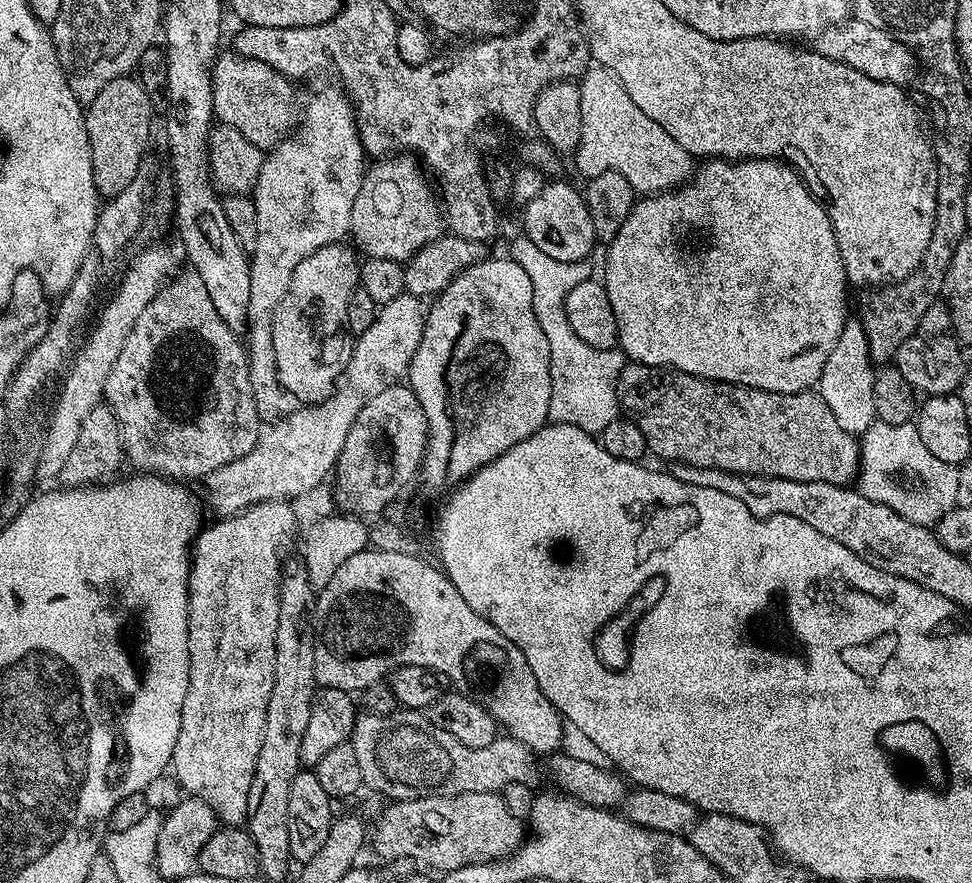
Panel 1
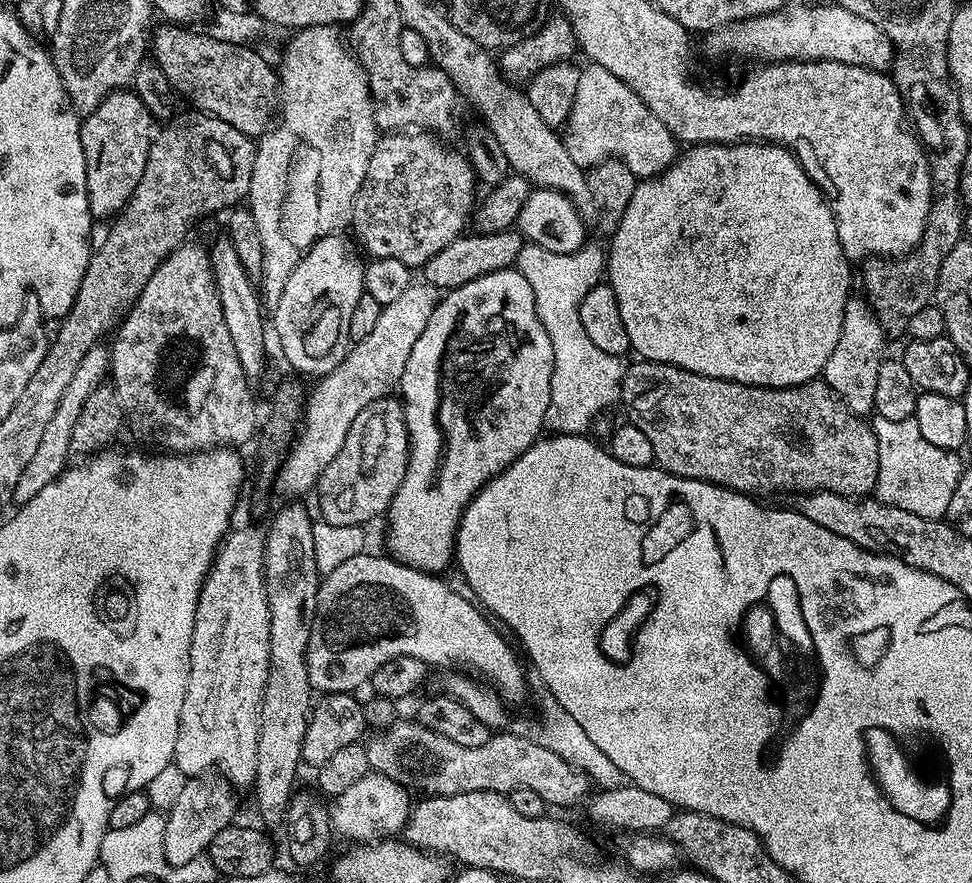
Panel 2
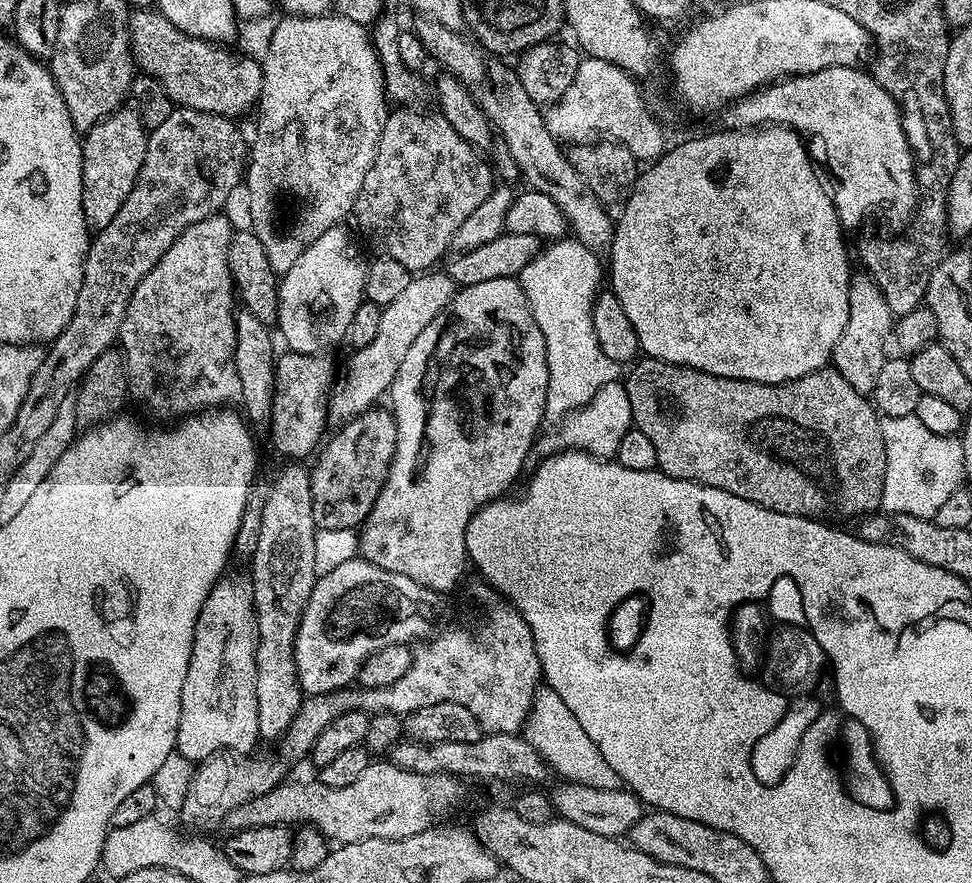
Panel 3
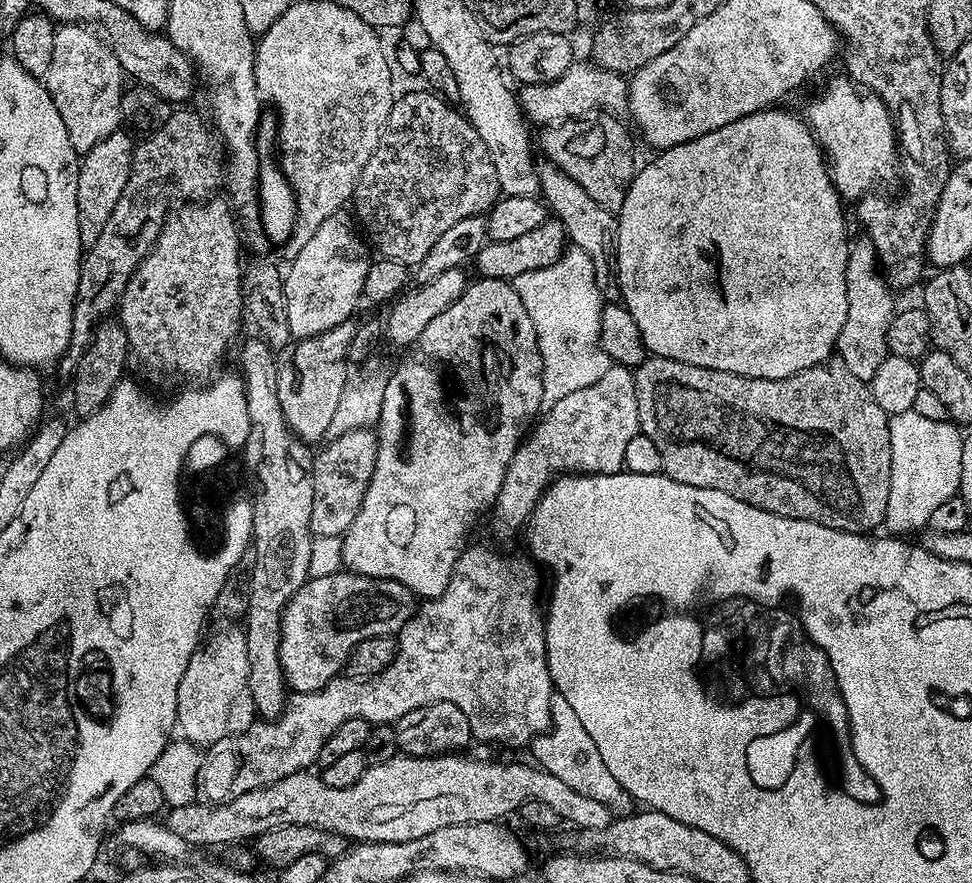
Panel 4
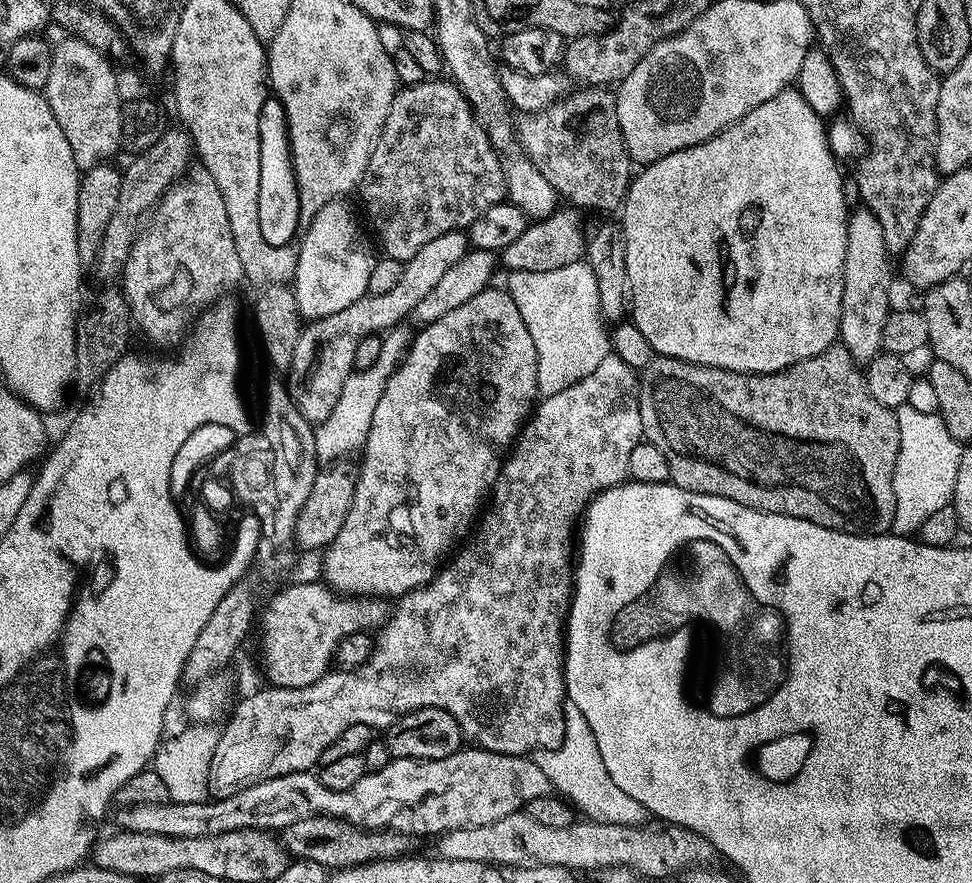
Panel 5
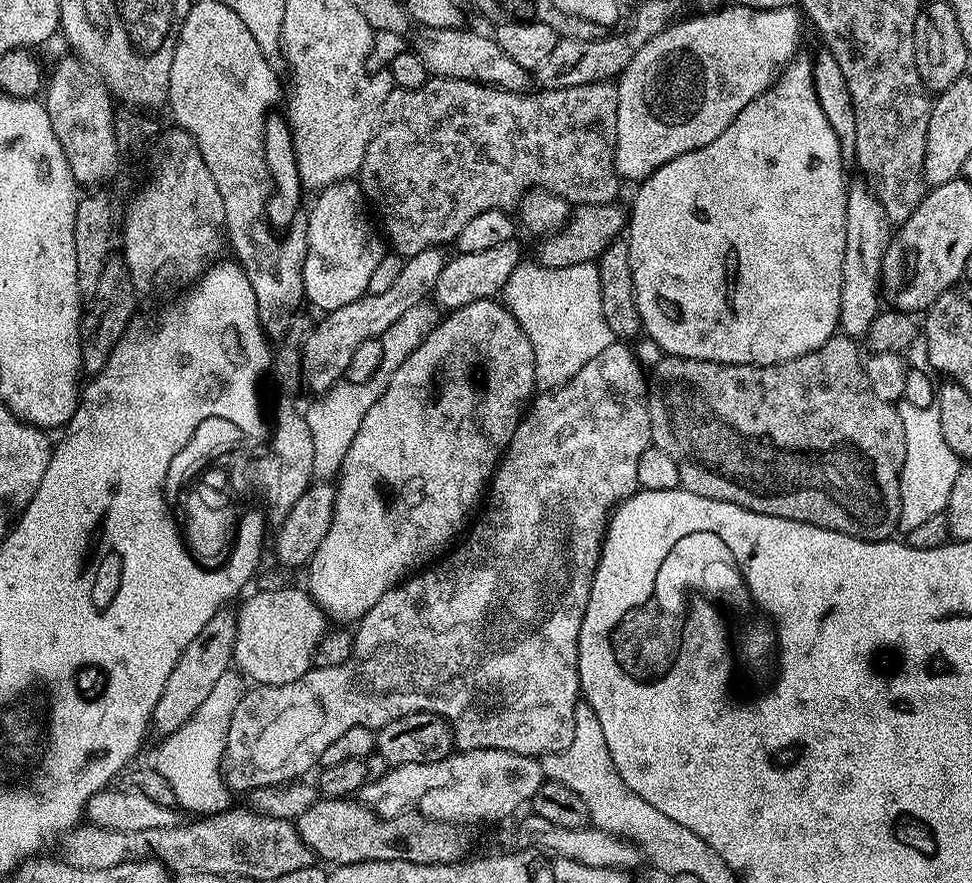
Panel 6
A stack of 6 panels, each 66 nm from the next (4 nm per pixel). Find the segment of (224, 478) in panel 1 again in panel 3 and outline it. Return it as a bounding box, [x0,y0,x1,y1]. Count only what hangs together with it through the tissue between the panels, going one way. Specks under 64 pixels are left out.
[327,270,458,426]

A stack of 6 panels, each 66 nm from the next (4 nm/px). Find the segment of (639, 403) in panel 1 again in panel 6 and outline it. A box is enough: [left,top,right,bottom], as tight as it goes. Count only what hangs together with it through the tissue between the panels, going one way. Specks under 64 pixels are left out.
[648,334,906,540]

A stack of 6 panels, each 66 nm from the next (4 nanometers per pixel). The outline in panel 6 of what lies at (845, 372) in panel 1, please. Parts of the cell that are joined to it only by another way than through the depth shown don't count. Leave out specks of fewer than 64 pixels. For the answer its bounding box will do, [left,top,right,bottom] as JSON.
[839,183,890,338]

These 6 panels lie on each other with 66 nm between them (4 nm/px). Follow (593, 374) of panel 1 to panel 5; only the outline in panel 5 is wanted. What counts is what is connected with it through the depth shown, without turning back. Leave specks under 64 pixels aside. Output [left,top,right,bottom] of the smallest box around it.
[506,259,610,397]

